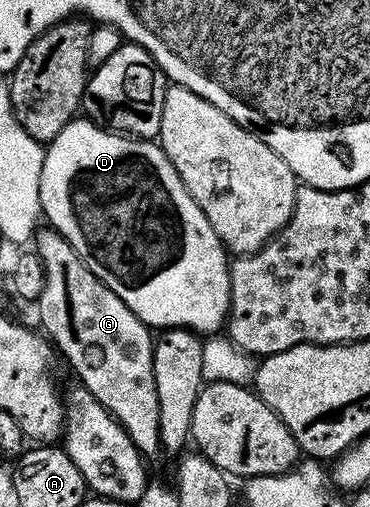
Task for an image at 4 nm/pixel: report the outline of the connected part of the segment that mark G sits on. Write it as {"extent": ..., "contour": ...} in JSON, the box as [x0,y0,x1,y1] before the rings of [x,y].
{"extent":[33,226,161,458],"contour":[[[43,226],[35,233],[33,241],[33,250],[41,258],[43,269],[45,270],[45,286],[41,290],[37,301],[39,307],[39,320],[43,323],[42,331],[45,333],[46,339],[57,349],[61,355],[67,359],[67,364],[73,371],[79,375],[78,383],[89,390],[89,394],[93,394],[93,398],[97,398],[97,402],[101,402],[101,406],[107,411],[114,420],[123,427],[125,434],[129,434],[129,438],[133,442],[133,446],[145,458],[160,455],[161,445],[159,443],[159,407],[157,406],[157,382],[153,382],[153,350],[155,342],[153,332],[148,325],[141,322],[141,318],[137,318],[137,314],[133,314],[133,310],[129,310],[129,306],[125,306],[125,302],[121,302],[121,298],[117,298],[117,294],[113,294],[113,290],[109,290],[109,286],[105,286],[105,282],[101,282],[101,278],[97,278],[97,274],[93,274],[93,270],[89,270],[86,262],[79,259],[78,254],[73,250],[73,246],[60,232],[56,232],[50,226]]]}

